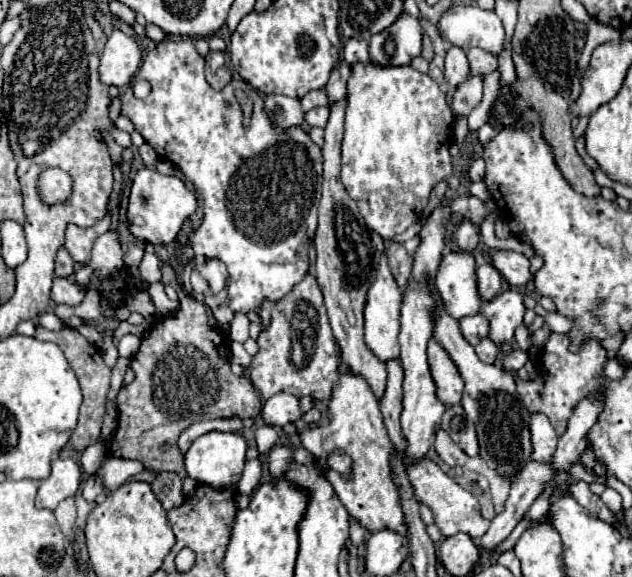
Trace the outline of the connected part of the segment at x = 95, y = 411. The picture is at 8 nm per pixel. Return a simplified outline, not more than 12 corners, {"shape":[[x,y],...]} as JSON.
{"shape":[[77,329],[35,339],[57,343],[83,391],[71,447],[83,453],[101,439],[111,369]]}

